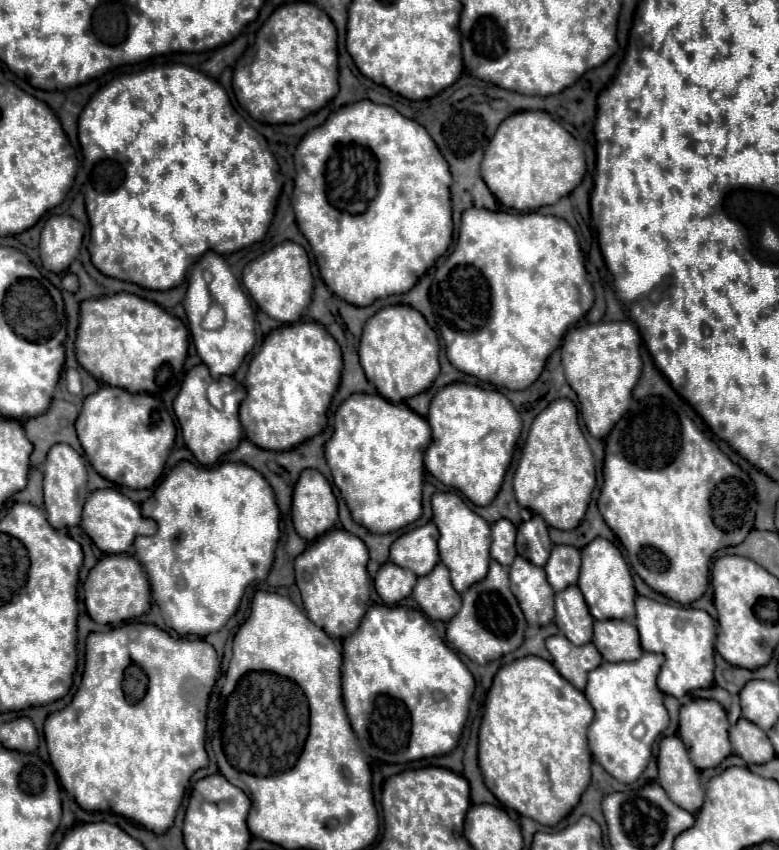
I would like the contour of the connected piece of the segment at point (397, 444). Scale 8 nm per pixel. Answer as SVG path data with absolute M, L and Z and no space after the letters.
M353 394L335 412L335 430L325 444L325 458L333 482L343 494L351 518L363 524L371 534L395 532L421 516L423 490L423 454L431 440L431 428L423 416L407 406L395 406L379 394Z

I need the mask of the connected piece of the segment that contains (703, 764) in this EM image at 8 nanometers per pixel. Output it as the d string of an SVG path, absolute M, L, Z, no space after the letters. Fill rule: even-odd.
M693 700L685 706L681 706L679 736L685 742L693 764L699 770L715 768L719 762L723 762L731 754L731 742L729 742L727 730L729 730L727 712L719 702L715 702L715 700Z

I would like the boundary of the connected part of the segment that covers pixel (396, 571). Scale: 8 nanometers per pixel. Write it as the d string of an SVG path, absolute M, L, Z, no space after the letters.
M387 562L379 568L379 572L375 576L375 590L383 602L395 604L411 594L415 582L417 582L417 576L413 572L401 568L393 562Z

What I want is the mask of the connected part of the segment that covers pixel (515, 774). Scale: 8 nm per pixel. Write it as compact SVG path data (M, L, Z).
M525 656L503 666L485 700L485 716L478 735L478 765L485 786L495 798L539 824L555 826L579 802L591 780L591 754L587 748L587 728L593 720L593 708L585 694L569 684L551 662L539 656Z

